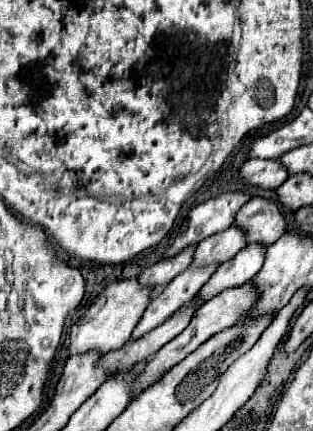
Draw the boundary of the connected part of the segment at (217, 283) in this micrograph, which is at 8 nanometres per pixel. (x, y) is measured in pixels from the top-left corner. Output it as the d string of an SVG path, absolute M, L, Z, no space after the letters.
M260 243L246 245L240 253L236 253L228 263L222 263L218 271L208 279L208 283L200 289L200 297L204 301L212 299L224 289L244 285L256 277L256 271L260 271L264 263L264 251L266 247L260 247Z

